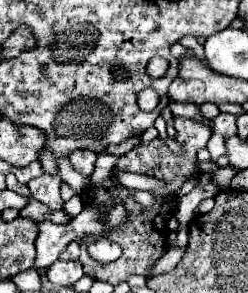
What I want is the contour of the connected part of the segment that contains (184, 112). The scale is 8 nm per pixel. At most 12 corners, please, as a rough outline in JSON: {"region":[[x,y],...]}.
{"region":[[170,104],[174,116],[182,118],[196,118],[210,126],[212,120],[204,118],[200,114],[200,106],[194,104]]}

